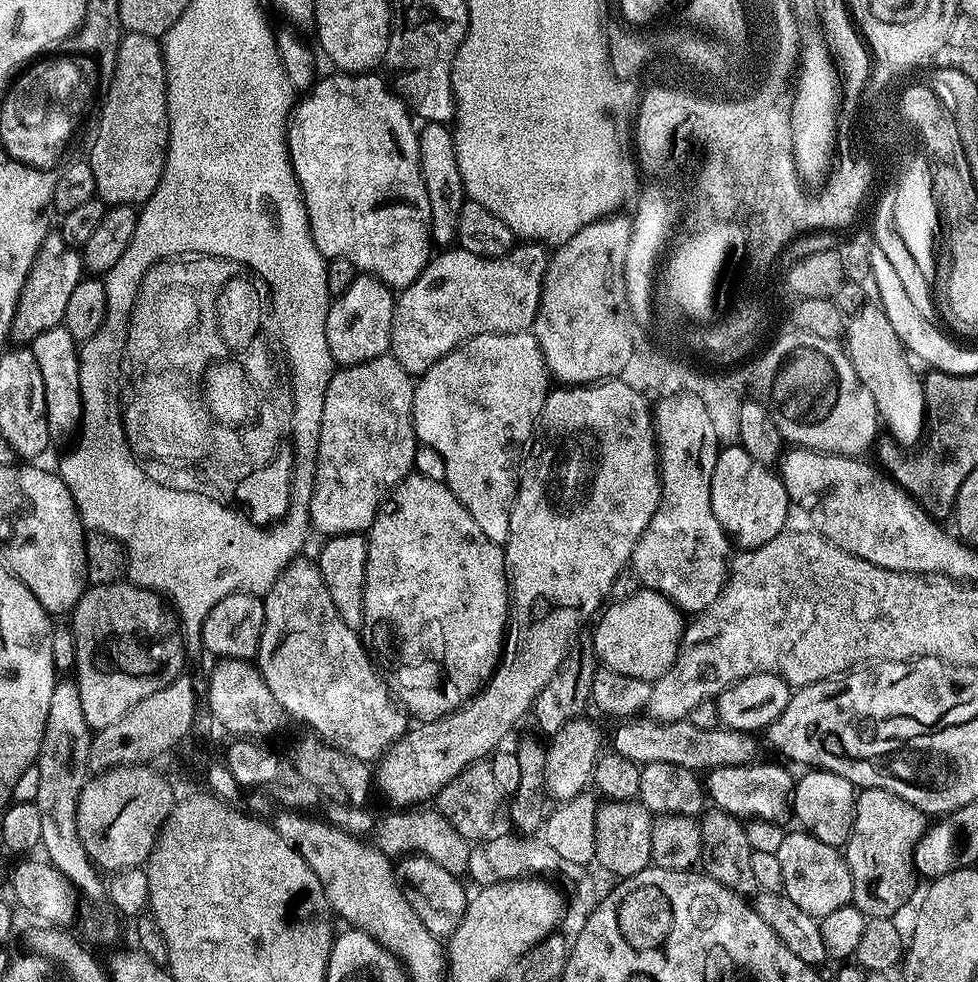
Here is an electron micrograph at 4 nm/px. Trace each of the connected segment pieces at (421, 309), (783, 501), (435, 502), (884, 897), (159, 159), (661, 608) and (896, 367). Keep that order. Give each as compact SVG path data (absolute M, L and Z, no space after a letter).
M520 242L509 252L494 258L470 254L459 246L437 251L409 288L396 296L394 318L390 326L390 354L414 378L419 378L434 362L450 354L460 344L482 334L527 332L536 321L544 275L550 252L540 242Z
M732 442L729 448L721 447L720 453L716 456L714 478L710 482L710 506L714 506L714 518L718 518L720 525L735 541L737 539L740 542L744 550L762 547L766 542L770 542L770 538L781 535L789 527L790 501L786 494L786 486L769 465L752 458L736 442Z
M413 471L404 477L401 484L396 485L388 493L374 518L371 528L366 533L368 542L368 561L366 562L366 590L364 591L364 626L362 639L373 661L382 669L395 699L413 717L421 721L437 720L447 712L461 708L471 700L481 688L487 684L492 671L500 662L500 650L504 646L504 634L508 626L508 574L504 567L504 550L501 545L490 542L486 534L470 518L470 510L454 498L454 494L444 482L434 482L434 478L422 478L422 474Z
M865 788L857 795L856 798L856 817L854 818L854 826L852 833L846 845L846 859L850 866L850 878L852 879L852 903L856 905L858 910L862 910L865 916L875 918L878 916L886 916L889 918L895 917L896 911L903 906L908 900L908 895L912 892L912 880L914 881L914 869L912 863L914 862L914 850L918 846L918 842L926 829L929 827L929 817L922 810L918 810L910 802L906 802L906 798L898 798L898 794L890 794L890 790L878 790L877 788Z
M124 32L116 55L116 69L106 88L108 93L104 96L100 121L96 124L96 137L92 140L92 149L86 153L90 170L94 170L96 195L108 206L140 206L154 194L168 157L168 82L161 41L146 34Z
M641 590L634 594L634 598L609 603L599 613L595 624L590 643L603 667L618 670L618 674L626 674L630 678L655 682L670 670L670 666L674 666L686 620L680 609L665 596Z
M879 303L864 304L853 316L849 315L842 340L871 407L875 408L883 427L884 424L888 427L887 433L902 446L915 445L926 432L924 381L919 375L916 377L913 361Z

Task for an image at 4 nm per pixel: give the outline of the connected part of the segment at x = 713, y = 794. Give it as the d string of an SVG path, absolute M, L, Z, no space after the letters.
M749 762L742 765L726 765L721 768L714 768L709 771L706 776L707 799L711 801L717 809L728 812L737 818L752 816L748 818L756 822L783 821L783 816L785 815L787 817L790 812L790 797L794 791L794 776L791 776L791 774L783 768L783 766L785 767L783 763L780 764L755 764L755 762Z

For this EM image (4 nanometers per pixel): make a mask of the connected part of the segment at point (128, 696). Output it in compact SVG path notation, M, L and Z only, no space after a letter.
M131 582L93 584L84 589L82 598L70 613L70 619L72 619L70 627L74 634L74 642L76 643L74 679L80 688L82 714L86 714L86 722L89 728L93 730L99 730L110 726L114 722L118 722L118 718L122 718L122 714L126 714L131 708L138 706L138 702L142 702L142 698L150 698L150 694L162 690L170 682L174 682L176 676L181 675L185 671L184 660L186 661L186 653L184 650L184 636L180 633L179 619L175 611L166 603L165 597L161 593L152 591L151 588L140 588L137 584Z

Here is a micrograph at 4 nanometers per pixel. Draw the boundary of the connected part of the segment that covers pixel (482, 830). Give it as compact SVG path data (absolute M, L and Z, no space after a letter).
M476 761L455 776L435 797L436 810L441 813L470 844L485 843L511 833L511 807L504 791L495 782L487 761Z

